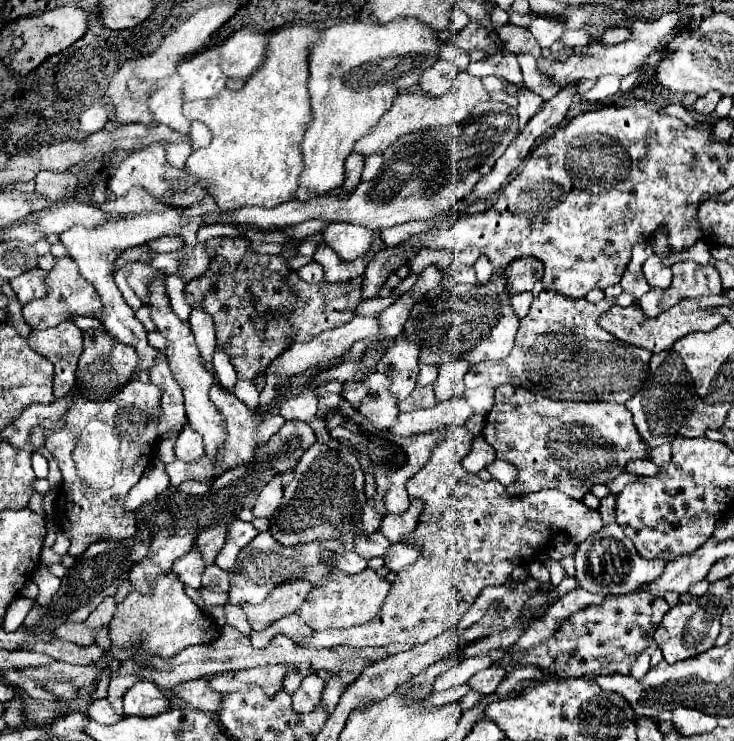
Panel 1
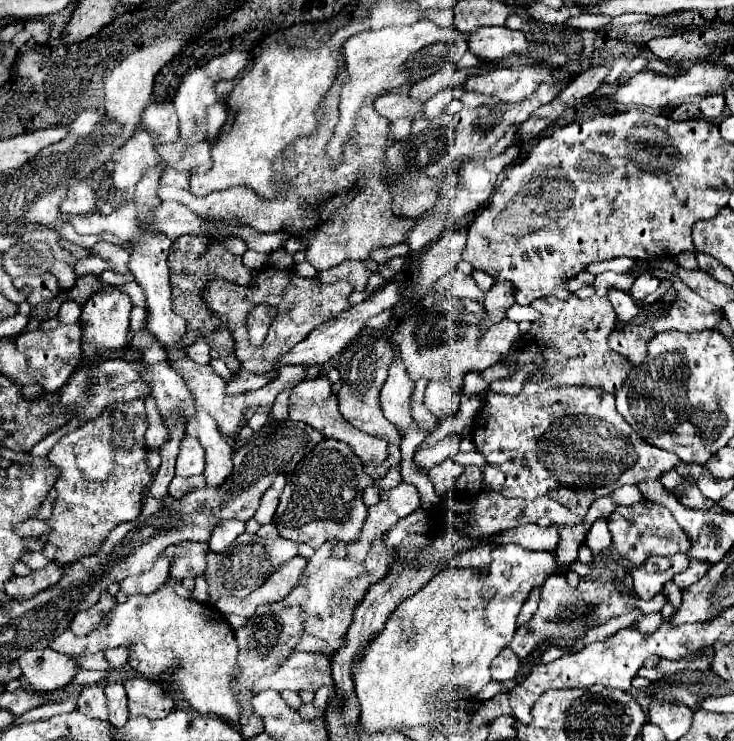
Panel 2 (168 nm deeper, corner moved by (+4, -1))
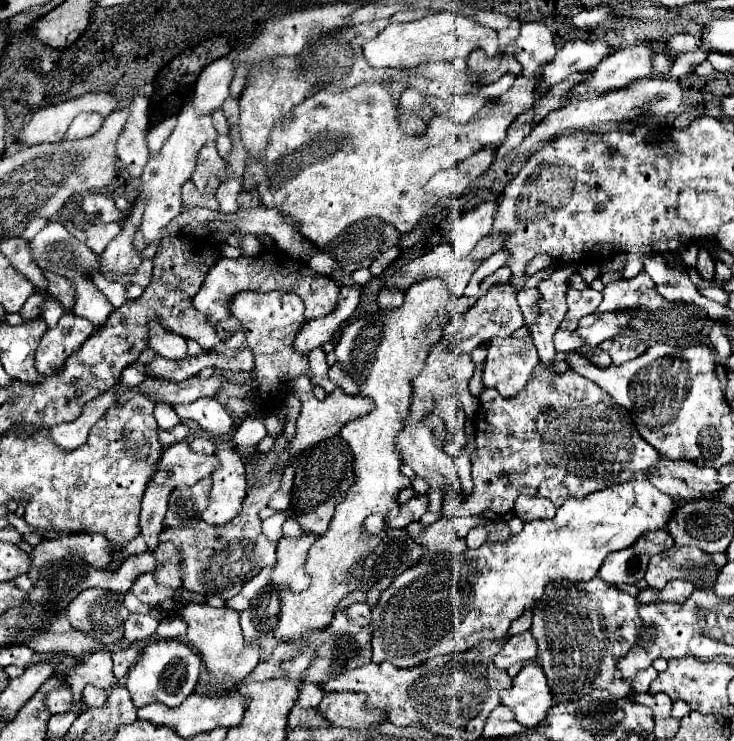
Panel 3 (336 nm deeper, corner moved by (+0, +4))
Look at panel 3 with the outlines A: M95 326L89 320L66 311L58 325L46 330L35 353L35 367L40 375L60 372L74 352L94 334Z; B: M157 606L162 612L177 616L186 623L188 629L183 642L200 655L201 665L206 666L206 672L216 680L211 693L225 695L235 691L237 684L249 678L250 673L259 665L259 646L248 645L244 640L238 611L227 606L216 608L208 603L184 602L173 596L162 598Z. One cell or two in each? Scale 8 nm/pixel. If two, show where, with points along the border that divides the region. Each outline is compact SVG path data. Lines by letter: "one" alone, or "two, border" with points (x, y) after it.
A: one
B: one

